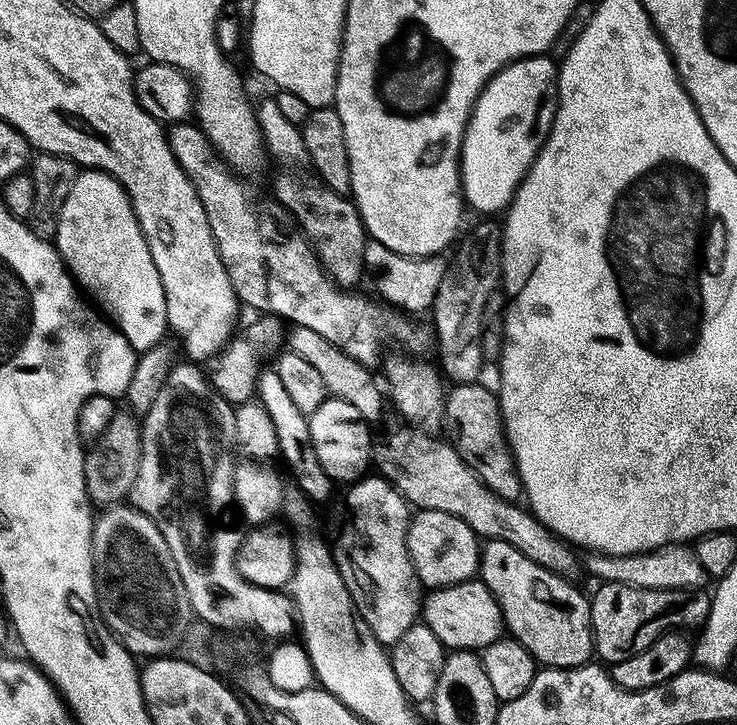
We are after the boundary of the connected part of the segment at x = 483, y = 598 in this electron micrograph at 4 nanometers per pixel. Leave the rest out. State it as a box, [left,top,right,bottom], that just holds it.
[422,578,506,650]

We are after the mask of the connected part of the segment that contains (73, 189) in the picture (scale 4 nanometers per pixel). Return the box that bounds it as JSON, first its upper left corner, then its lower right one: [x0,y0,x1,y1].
[54,168,169,354]

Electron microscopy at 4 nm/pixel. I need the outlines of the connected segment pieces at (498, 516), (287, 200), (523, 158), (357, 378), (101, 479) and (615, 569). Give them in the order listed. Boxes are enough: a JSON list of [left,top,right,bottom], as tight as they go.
[[374,426,582,581],[272,170,369,290],[460,54,558,213],[286,326,386,426],[84,410,141,510],[586,544,710,590]]

